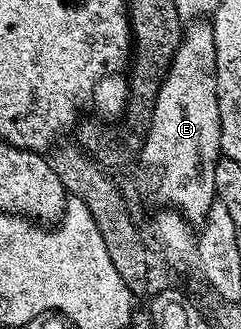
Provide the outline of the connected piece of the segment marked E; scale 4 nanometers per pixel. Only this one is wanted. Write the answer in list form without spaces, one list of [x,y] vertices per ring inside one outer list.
[[[193,20],[184,27],[175,60],[155,100],[149,135],[139,155],[139,167],[145,179],[137,190],[157,208],[176,208],[186,222],[201,224],[217,197],[215,164],[220,157],[215,32],[212,21]]]

